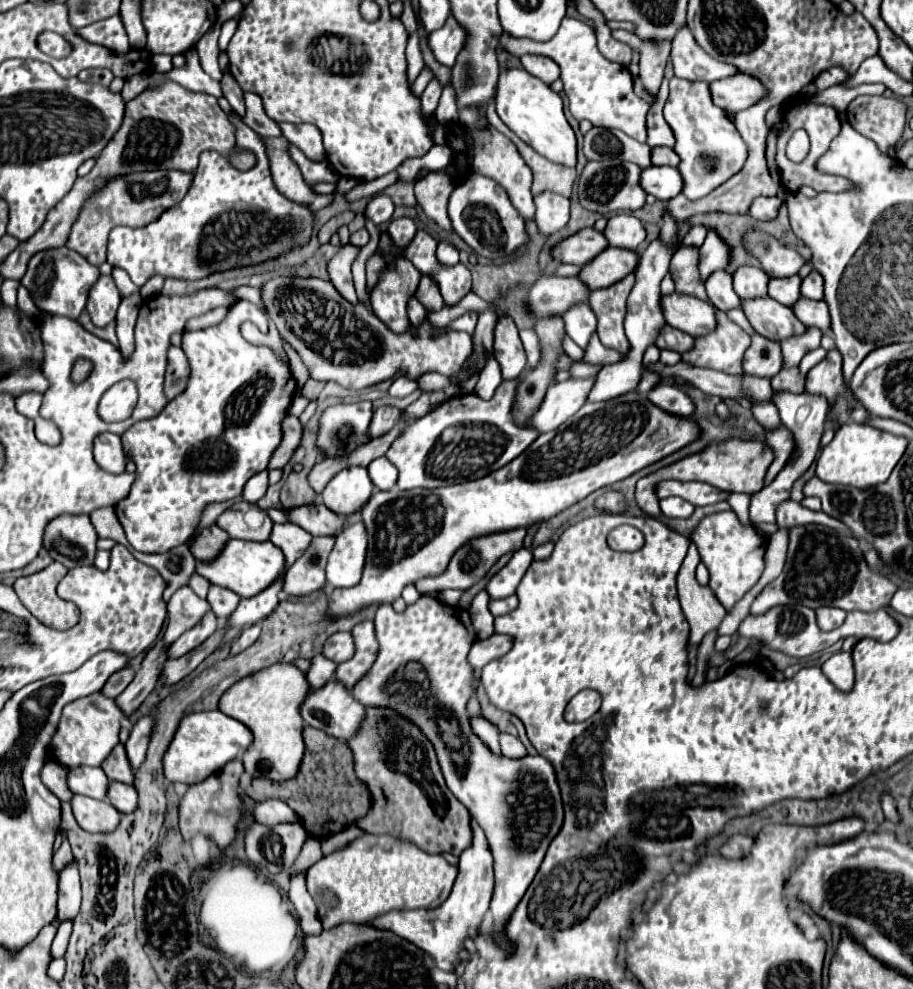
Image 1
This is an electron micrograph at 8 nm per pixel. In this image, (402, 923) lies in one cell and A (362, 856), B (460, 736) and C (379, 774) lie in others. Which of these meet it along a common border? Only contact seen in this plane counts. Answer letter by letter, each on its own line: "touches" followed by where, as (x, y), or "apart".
A: touches (419, 908)
B: touches (492, 858)
C: touches (471, 835)

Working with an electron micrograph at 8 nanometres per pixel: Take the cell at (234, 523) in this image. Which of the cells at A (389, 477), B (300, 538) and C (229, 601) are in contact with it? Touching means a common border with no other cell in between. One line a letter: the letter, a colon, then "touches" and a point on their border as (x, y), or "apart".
A: apart
B: touches (271, 530)
C: apart

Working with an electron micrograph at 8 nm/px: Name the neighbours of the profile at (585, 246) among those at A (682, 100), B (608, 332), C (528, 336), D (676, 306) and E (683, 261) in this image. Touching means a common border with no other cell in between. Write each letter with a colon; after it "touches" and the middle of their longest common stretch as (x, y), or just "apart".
A: apart
B: apart
C: apart
D: apart
E: apart

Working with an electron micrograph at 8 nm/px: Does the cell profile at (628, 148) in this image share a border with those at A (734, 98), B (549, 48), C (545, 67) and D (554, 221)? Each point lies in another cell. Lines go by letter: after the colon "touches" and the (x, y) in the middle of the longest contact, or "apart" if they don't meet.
A: apart
B: touches (629, 135)
C: apart
D: apart

